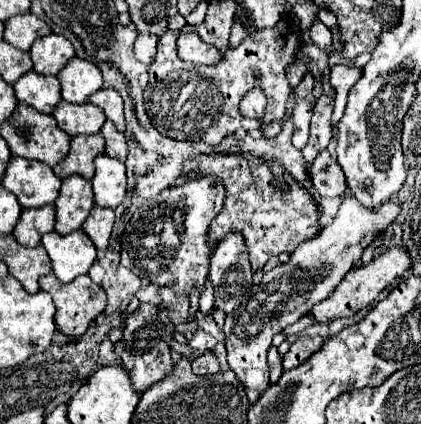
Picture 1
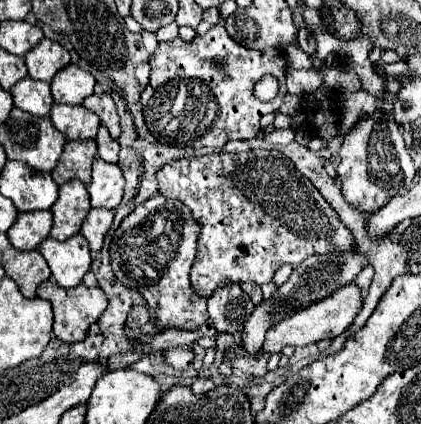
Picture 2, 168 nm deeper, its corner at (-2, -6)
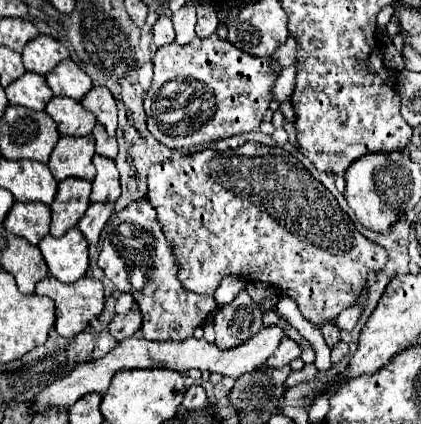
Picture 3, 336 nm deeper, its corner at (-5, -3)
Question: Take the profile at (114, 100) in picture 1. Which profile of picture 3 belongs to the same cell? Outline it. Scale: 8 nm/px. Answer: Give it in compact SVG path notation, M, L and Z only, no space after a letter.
M92 88L82 100L80 104L90 110L98 122L102 122L106 126L106 132L110 136L114 136L116 126L118 126L118 114L116 114L116 102L110 94L108 88Z

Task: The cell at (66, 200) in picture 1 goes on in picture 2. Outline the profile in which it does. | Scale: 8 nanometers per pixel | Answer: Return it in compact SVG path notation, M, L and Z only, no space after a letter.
M67 181L59 187L59 199L53 203L53 229L51 237L57 241L65 241L71 235L77 235L81 231L81 225L89 213L89 191L79 181Z

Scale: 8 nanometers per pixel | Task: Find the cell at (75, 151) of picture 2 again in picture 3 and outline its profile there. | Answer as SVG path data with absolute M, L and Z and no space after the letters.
M60 136L54 152L50 154L48 168L52 176L60 182L70 176L94 180L96 168L92 164L94 138L92 136Z

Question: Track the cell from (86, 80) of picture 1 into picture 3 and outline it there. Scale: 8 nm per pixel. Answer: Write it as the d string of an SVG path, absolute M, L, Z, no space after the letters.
M70 58L62 60L62 64L58 64L58 68L54 68L54 72L46 76L46 80L54 96L68 96L80 100L86 92L92 90L92 80L88 78L88 74L78 68Z

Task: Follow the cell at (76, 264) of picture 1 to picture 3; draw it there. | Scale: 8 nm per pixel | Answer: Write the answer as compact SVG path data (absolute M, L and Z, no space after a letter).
M70 228L64 236L46 236L38 248L48 264L50 276L64 284L80 280L88 270L88 242L78 228Z

